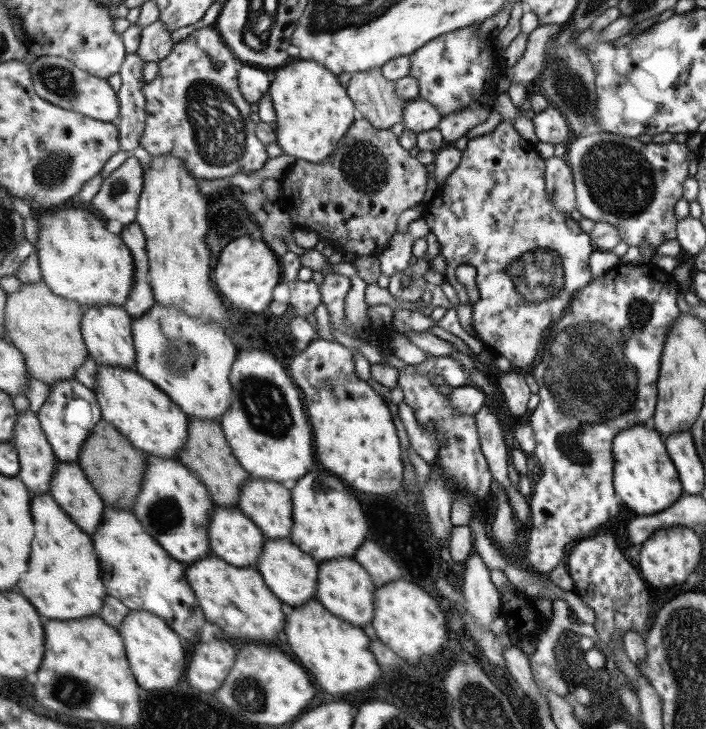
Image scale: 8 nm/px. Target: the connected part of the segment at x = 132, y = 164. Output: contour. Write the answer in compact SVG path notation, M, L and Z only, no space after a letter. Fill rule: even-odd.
M136 157L127 158L102 181L98 193L91 200L103 219L117 220L126 226L138 218L138 206L145 172Z

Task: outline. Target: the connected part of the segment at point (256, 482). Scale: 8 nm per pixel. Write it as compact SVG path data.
M249 478L243 484L239 506L267 538L291 538L293 530L293 492L279 482Z

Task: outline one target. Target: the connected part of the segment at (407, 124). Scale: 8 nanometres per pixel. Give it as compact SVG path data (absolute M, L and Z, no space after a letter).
M418 97L415 100L408 101L405 113L403 113L402 124L405 129L413 130L419 134L438 128L442 118L443 116L435 108L435 104Z

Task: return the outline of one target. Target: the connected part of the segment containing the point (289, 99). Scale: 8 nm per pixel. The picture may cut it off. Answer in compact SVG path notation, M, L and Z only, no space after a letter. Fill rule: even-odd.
M300 58L293 59L288 62L284 67L280 67L281 70L273 70L272 74L272 85L271 89L269 89L269 94L271 98L273 98L273 102L275 102L275 106L277 108L277 124L279 124L279 129L276 130L276 143L283 148L283 152L288 154L289 156L293 156L295 159L299 160L307 160L309 162L321 162L325 160L325 158L330 157L331 154L337 150L337 146L342 142L342 139L349 133L351 126L354 125L354 122L359 119L358 107L353 102L350 94L348 93L347 87L341 86L341 82L339 82L339 78L337 74L331 72L327 66L323 66L321 62L317 62L315 60L302 60Z

